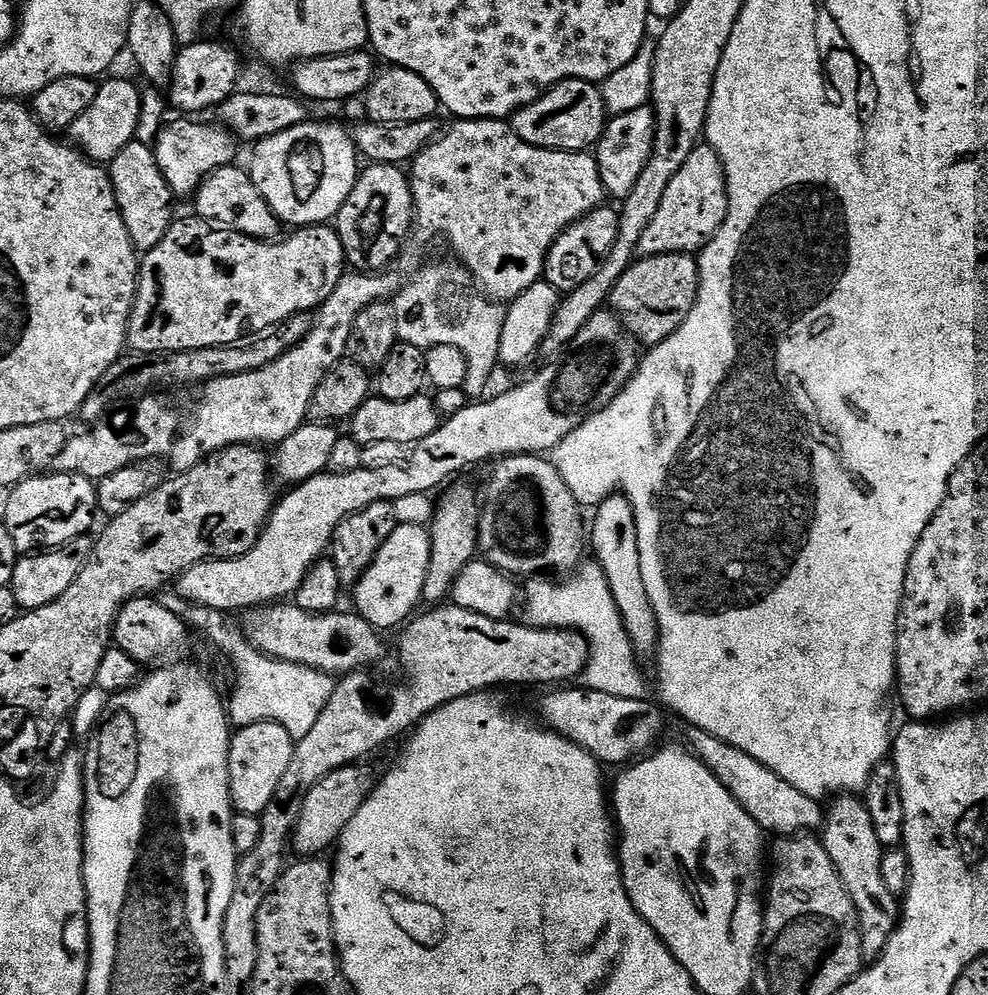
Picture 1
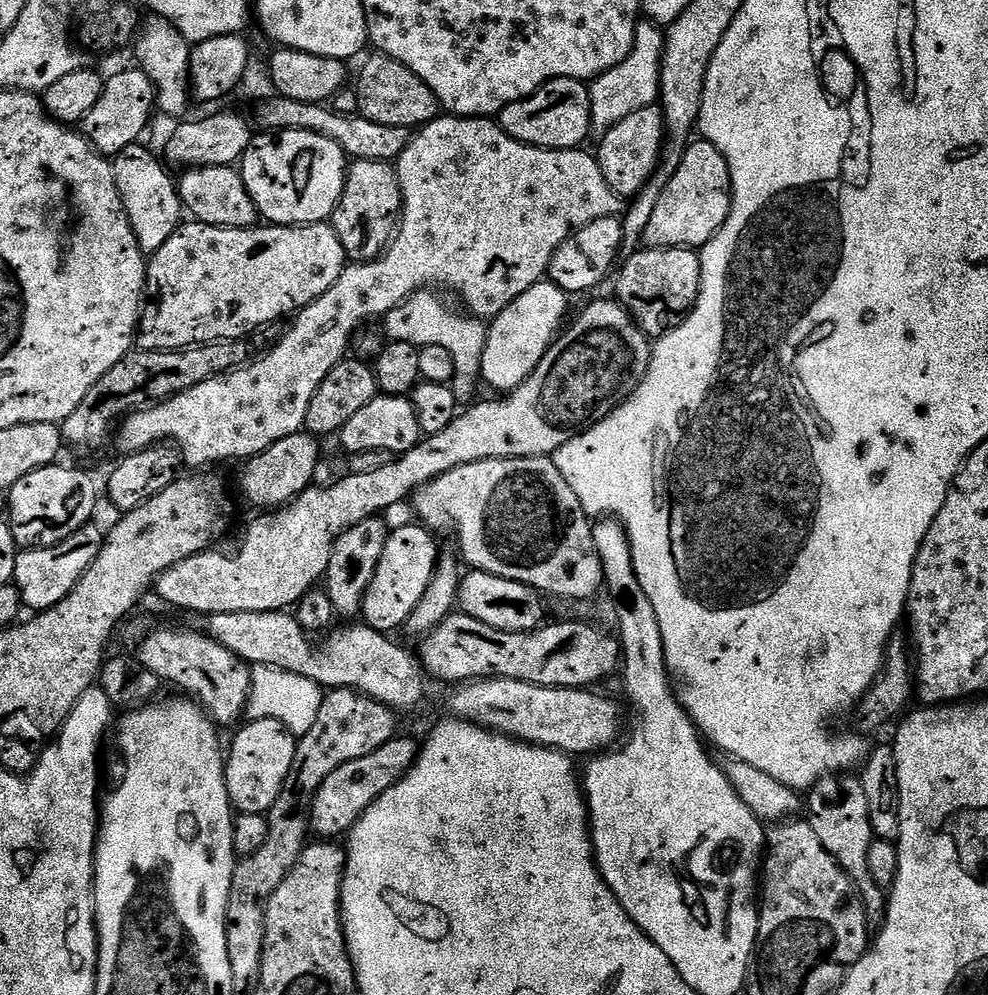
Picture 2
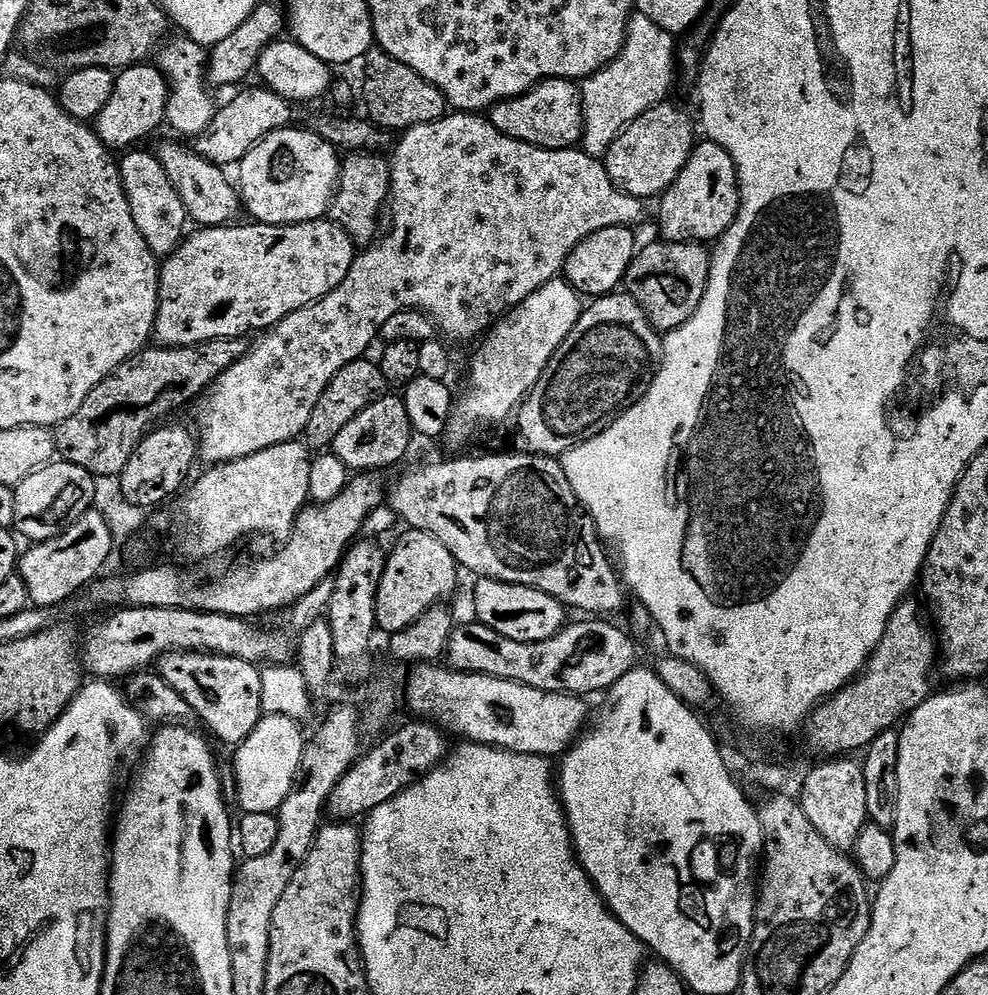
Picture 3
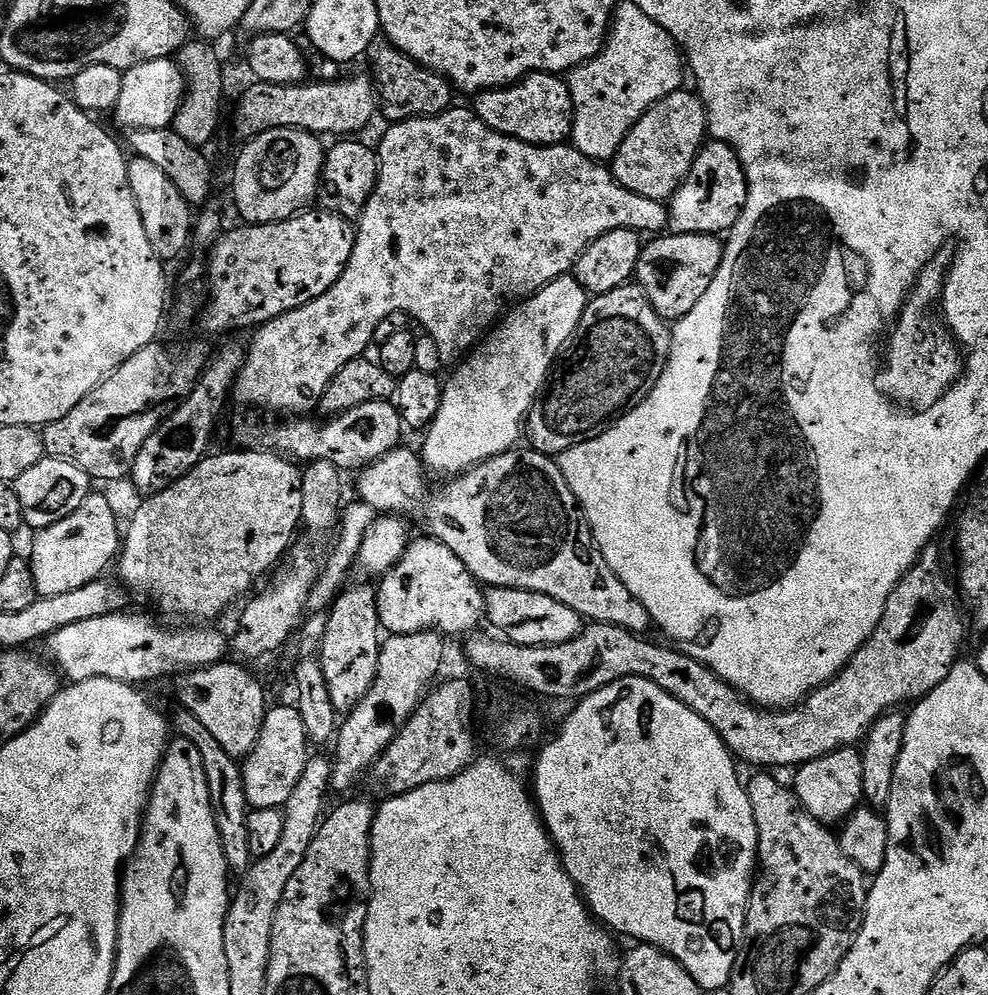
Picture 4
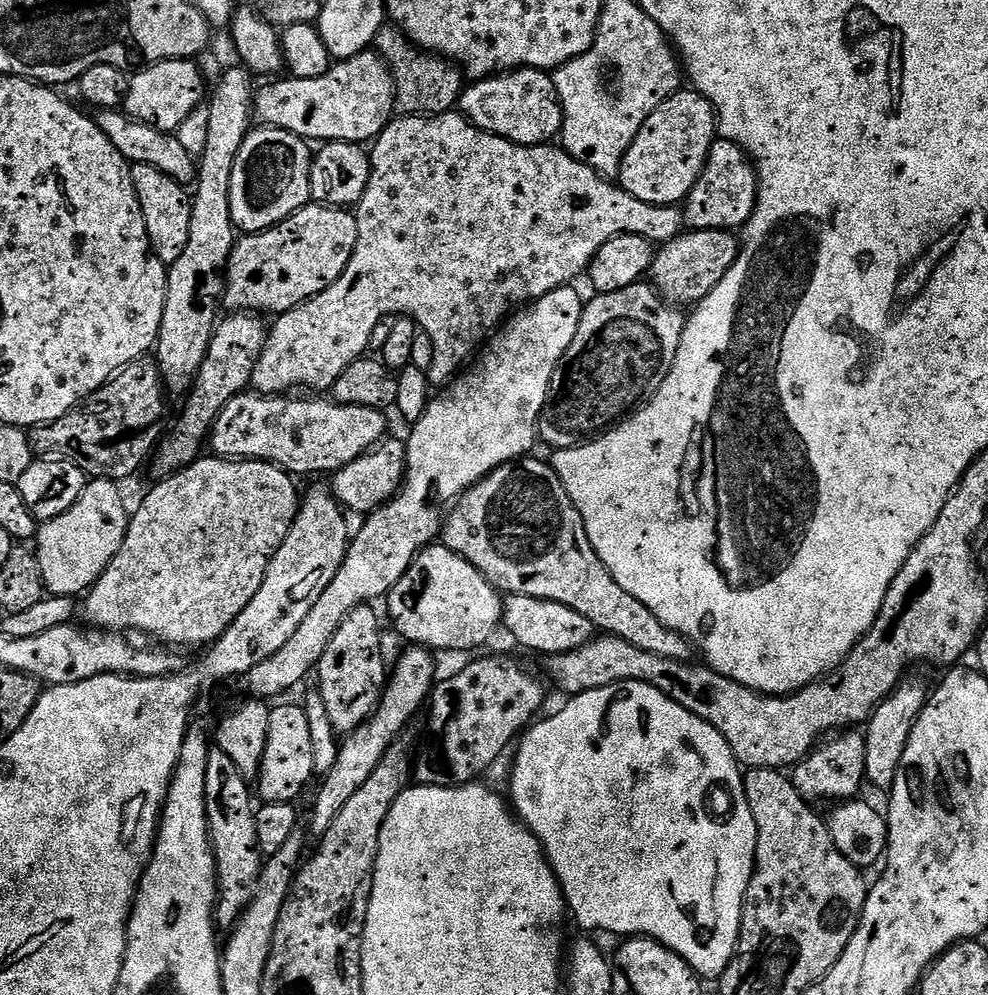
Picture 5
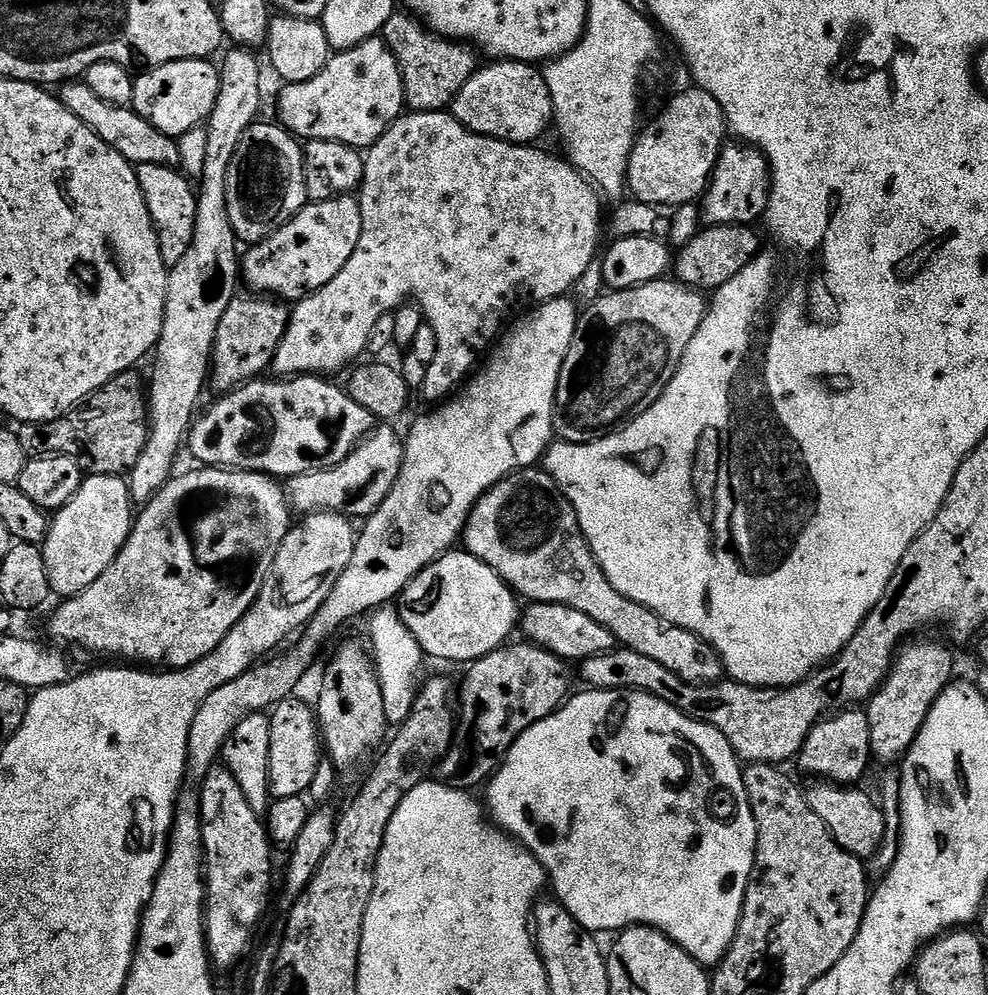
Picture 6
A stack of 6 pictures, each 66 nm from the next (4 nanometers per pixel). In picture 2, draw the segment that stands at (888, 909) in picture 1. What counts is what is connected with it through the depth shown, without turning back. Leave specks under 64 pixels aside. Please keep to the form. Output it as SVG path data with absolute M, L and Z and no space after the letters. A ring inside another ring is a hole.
M829 774L815 780L806 792L806 819L808 825L818 834L822 846L836 859L838 866L852 879L865 909L872 914L883 913L886 907L886 892L870 878L868 851L873 842L870 826L870 806L866 806L866 790L859 775Z

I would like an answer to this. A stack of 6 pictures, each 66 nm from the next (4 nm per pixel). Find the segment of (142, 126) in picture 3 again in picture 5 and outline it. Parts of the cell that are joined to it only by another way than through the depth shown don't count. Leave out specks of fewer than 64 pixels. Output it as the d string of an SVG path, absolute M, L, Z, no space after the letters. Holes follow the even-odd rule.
M163 60L157 64L141 67L140 72L128 82L128 93L124 96L123 111L134 120L140 120L163 132L175 132L186 122L186 118L201 107L206 96L206 81L200 71L199 63L191 60Z

